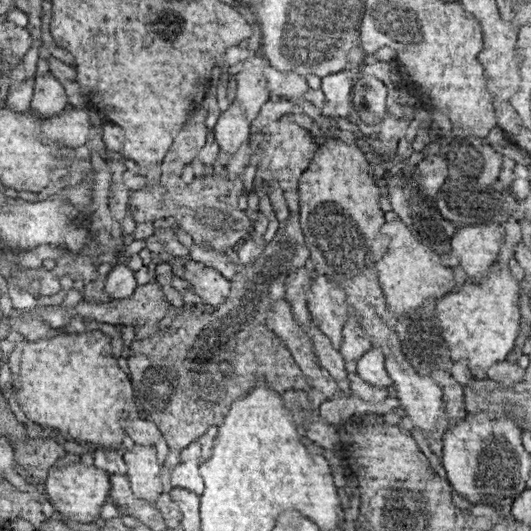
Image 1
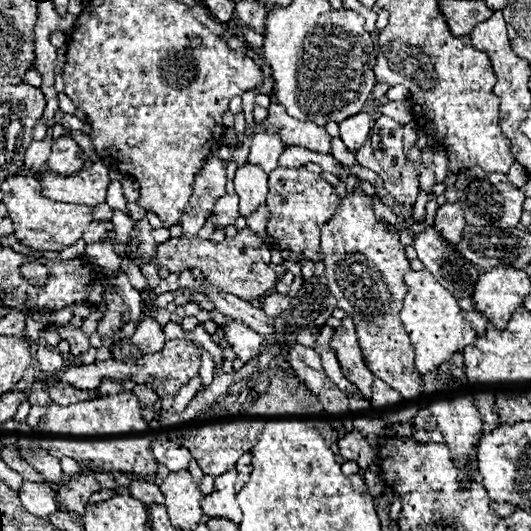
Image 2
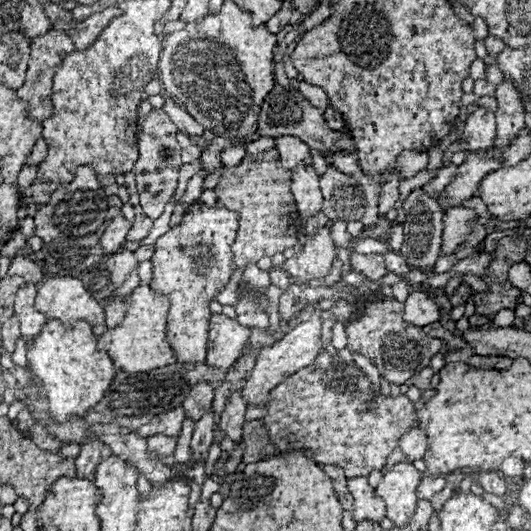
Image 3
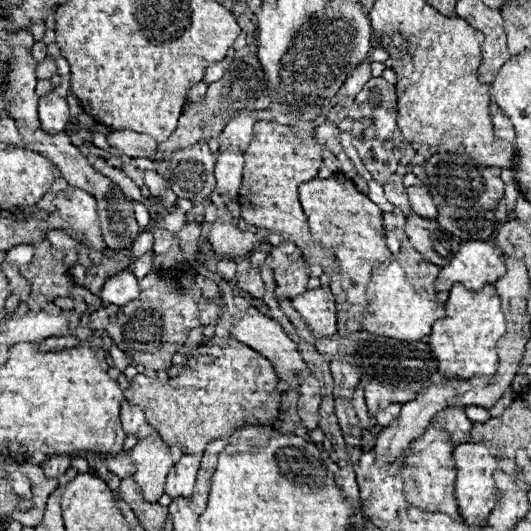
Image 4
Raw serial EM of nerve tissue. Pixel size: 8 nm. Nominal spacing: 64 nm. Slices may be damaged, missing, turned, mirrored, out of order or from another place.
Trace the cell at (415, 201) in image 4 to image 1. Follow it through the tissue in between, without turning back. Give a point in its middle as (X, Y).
(433, 169)

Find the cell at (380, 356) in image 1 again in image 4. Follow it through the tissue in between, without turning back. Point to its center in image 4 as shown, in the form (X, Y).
(377, 396)

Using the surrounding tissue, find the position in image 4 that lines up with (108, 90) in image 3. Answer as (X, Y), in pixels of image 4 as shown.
(423, 56)

